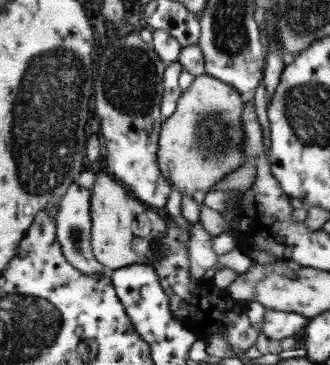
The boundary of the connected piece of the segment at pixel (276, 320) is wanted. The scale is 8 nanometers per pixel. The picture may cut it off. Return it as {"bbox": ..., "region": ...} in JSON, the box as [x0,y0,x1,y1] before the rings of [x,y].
{"bbox":[261,309,310,340],"region":[[[265,309],[261,332],[268,338],[282,340],[292,336],[304,336],[305,328],[310,322],[310,317],[295,312],[284,312],[274,309]]]}

